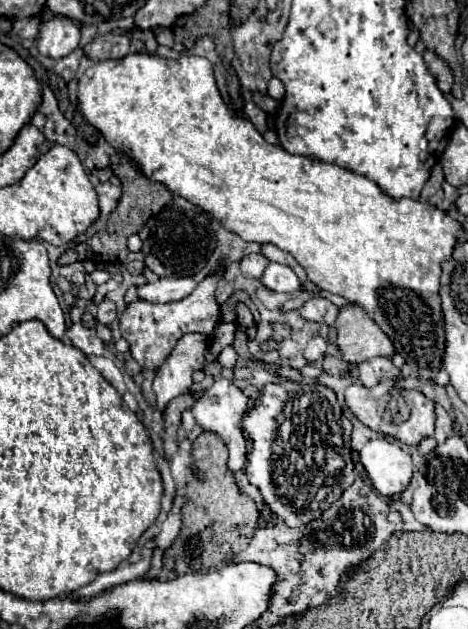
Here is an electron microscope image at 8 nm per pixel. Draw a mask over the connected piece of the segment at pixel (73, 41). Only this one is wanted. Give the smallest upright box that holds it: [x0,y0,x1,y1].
[36,16,80,60]

